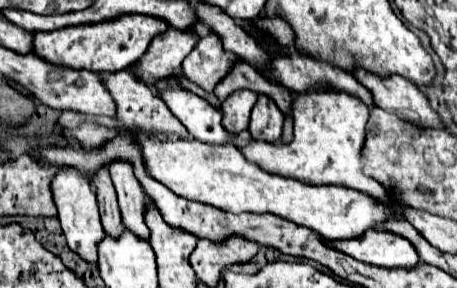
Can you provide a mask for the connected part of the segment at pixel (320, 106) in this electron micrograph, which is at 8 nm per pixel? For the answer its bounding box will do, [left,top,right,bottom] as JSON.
[241,89,389,199]

